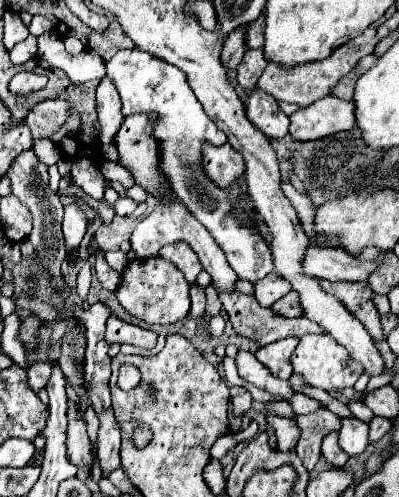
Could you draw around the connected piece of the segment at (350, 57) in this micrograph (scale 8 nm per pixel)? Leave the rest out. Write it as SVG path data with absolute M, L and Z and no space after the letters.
M368 28L364 34L348 40L346 44L338 46L326 60L318 60L318 62L310 62L310 64L298 64L294 68L278 68L278 64L268 64L266 66L266 72L263 72L259 78L256 88L266 90L270 92L274 98L278 100L284 100L284 102L294 102L298 106L308 106L312 104L314 100L326 96L330 92L330 88L334 84L338 84L338 80L342 76L346 76L346 72L350 72L358 60L370 52L374 52L374 46L376 46L376 30L374 28Z

